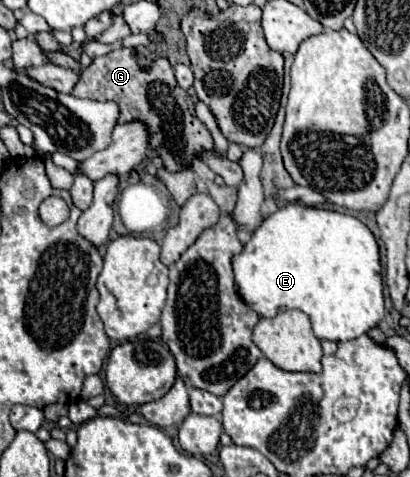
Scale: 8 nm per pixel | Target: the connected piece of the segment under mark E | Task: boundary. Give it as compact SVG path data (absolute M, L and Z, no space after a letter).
M302 204L278 208L256 228L250 242L244 244L244 250L232 258L232 268L242 300L258 316L274 318L280 310L298 308L310 316L314 334L320 340L346 342L360 338L384 318L378 244L368 226L348 214Z

